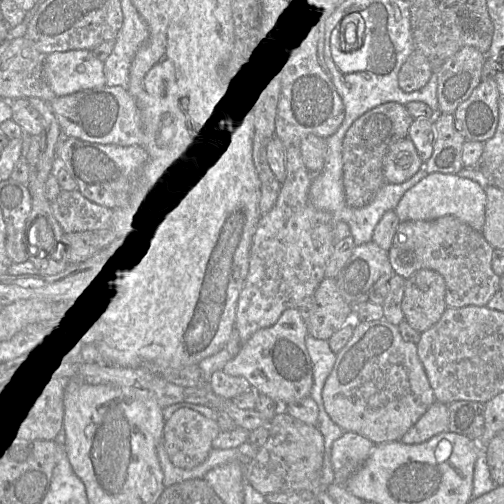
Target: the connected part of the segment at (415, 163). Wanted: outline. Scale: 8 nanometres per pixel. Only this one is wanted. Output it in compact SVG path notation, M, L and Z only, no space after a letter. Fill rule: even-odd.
M409 138L391 146L384 162L384 177L387 183L401 184L414 176L424 163Z

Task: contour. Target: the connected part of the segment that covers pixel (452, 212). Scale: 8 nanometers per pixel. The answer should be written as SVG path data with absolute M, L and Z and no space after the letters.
M432 173L404 193L395 211L399 223L454 216L482 233L485 224L486 203L485 188L475 181L460 177L457 174Z

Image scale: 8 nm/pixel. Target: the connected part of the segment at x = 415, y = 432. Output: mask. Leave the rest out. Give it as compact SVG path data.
M435 401L399 440L404 444L419 444L449 431L449 407Z

